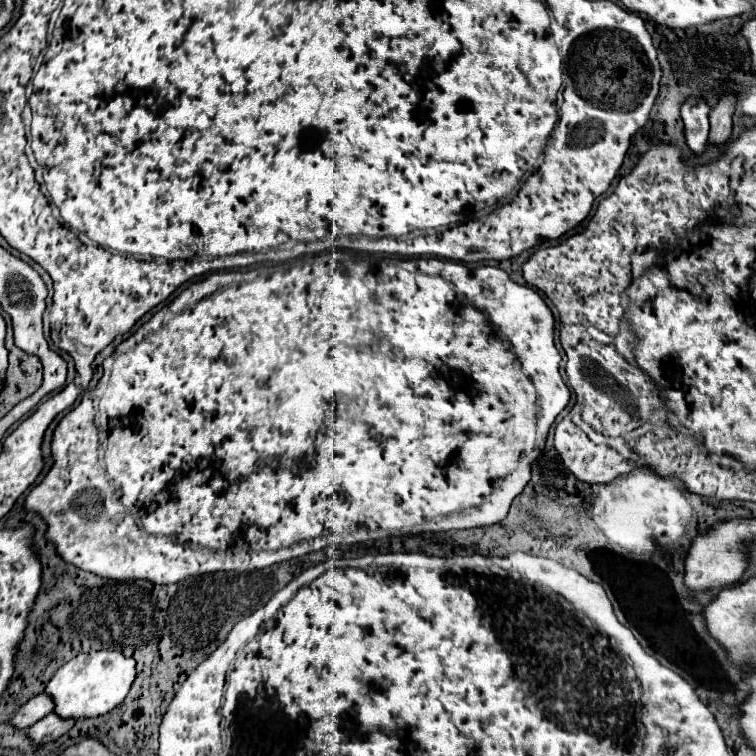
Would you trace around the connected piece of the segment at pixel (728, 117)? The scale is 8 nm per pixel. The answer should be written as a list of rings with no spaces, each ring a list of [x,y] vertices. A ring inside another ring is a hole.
[[[722,96],[710,112],[710,138],[708,142],[722,144],[732,132],[732,114],[736,108],[736,96]]]

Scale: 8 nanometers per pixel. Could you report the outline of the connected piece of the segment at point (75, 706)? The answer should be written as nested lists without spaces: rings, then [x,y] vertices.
[[[98,650],[78,654],[68,664],[64,664],[46,686],[46,692],[54,698],[56,704],[54,712],[60,712],[60,716],[74,716],[76,720],[80,720],[102,716],[114,710],[126,698],[136,678],[134,666],[136,662],[132,658],[126,658],[122,652]]]

